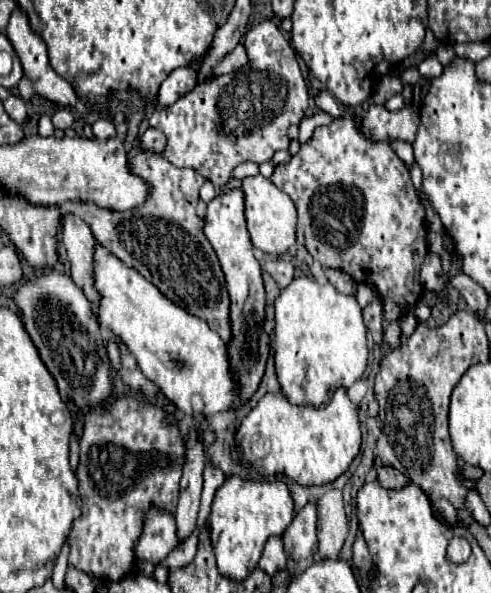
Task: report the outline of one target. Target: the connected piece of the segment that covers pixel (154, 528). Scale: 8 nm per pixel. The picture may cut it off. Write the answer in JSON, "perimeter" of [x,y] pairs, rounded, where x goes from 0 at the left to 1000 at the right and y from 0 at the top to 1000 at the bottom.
{"perimeter":[[[308,857],[295,867],[295,887],[291,901],[279,914],[279,941],[303,944],[312,951],[324,951],[340,941],[340,934],[360,924],[360,894],[356,894],[356,874],[348,867],[324,863],[320,857]]]}

